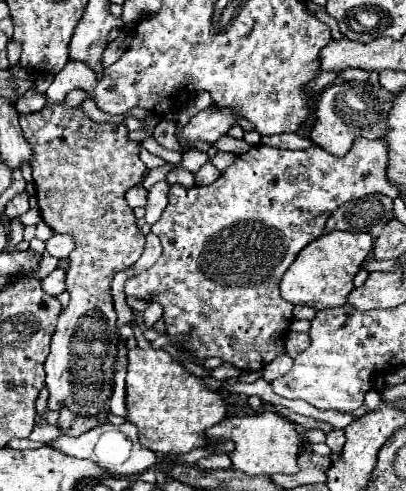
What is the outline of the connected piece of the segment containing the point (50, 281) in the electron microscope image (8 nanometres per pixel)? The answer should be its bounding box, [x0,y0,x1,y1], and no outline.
[41,268,65,296]

